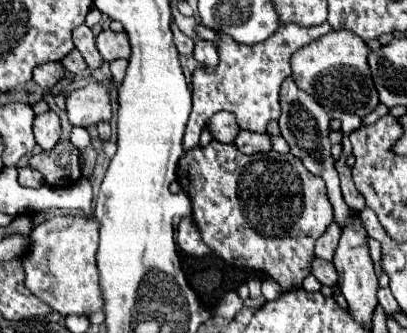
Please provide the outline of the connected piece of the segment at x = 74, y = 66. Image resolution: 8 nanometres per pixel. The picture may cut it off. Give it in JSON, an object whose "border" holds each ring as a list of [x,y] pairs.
{"border":[[[73,49],[61,63],[63,63],[65,71],[69,71],[69,73],[83,73],[87,69],[87,63],[77,49]]]}

